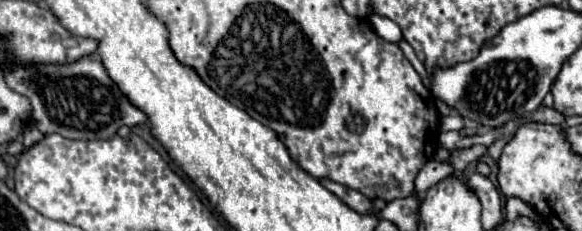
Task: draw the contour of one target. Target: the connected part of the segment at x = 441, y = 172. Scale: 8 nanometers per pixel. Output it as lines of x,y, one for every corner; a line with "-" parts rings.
429,160
429,162
421,168
421,172
419,172
417,180
415,180
415,188
417,188
417,192
419,192
419,198
425,196
427,188
435,186
439,180
447,178
451,172
453,172
453,166
451,166
449,162

